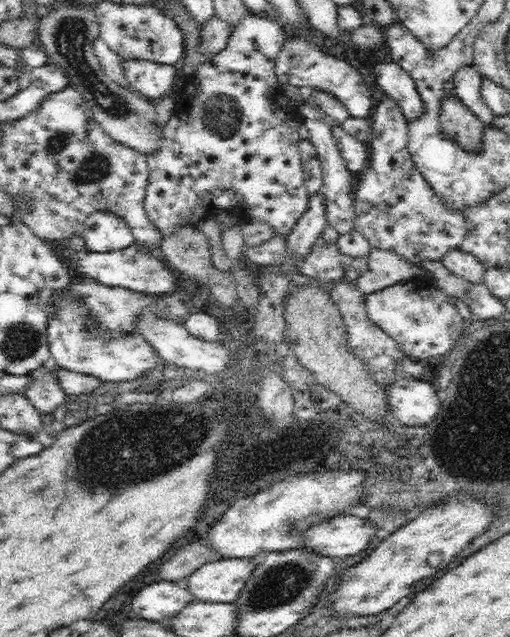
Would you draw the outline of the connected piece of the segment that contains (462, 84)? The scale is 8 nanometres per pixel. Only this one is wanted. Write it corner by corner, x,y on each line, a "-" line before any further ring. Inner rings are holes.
474,66
458,69
453,75
453,95
458,97
483,123
492,126
493,112
481,97
482,75

